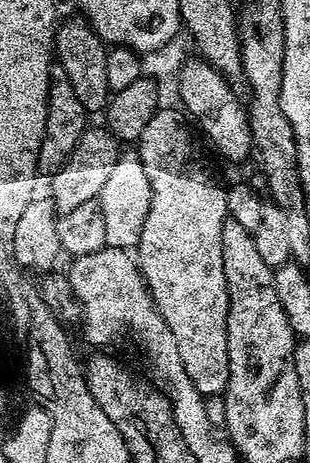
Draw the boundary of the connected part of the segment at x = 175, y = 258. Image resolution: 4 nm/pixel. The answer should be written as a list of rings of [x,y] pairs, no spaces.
[[[159,108],[152,116],[152,120],[148,120],[148,125],[145,126],[144,132],[140,132],[136,143],[136,149],[138,149],[136,150],[136,157],[140,160],[140,164],[144,164],[144,176],[148,176],[148,184],[152,188],[152,200],[148,208],[148,216],[142,225],[140,240],[136,247],[136,261],[142,271],[142,277],[146,280],[146,287],[150,290],[150,295],[154,297],[154,303],[160,312],[160,316],[168,324],[172,336],[176,336],[176,348],[180,348],[180,360],[184,364],[184,372],[188,372],[192,384],[196,384],[196,388],[204,396],[211,396],[210,394],[221,395],[225,391],[228,380],[230,379],[230,369],[228,368],[228,336],[226,335],[230,301],[228,300],[228,288],[224,280],[224,248],[222,247],[222,229],[228,217],[226,213],[226,186],[223,183],[218,183],[206,171],[206,162],[202,159],[201,152],[194,147],[194,138],[190,135],[191,127],[189,125],[186,127],[181,122],[181,118],[184,118],[181,109],[166,110],[166,108]]]

